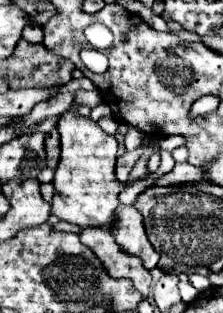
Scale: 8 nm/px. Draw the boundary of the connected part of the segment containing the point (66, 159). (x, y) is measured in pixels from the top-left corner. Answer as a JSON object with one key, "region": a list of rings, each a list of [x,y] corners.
{"region":[[[76,90],[74,102],[70,110],[60,116],[56,128],[60,132],[60,164],[54,176],[54,200],[52,200],[52,214],[60,220],[78,226],[108,226],[112,222],[114,210],[118,208],[118,194],[122,192],[122,184],[114,176],[116,156],[118,156],[118,142],[114,136],[100,130],[90,118],[74,114],[80,106],[98,106],[102,96],[98,90]]]}

